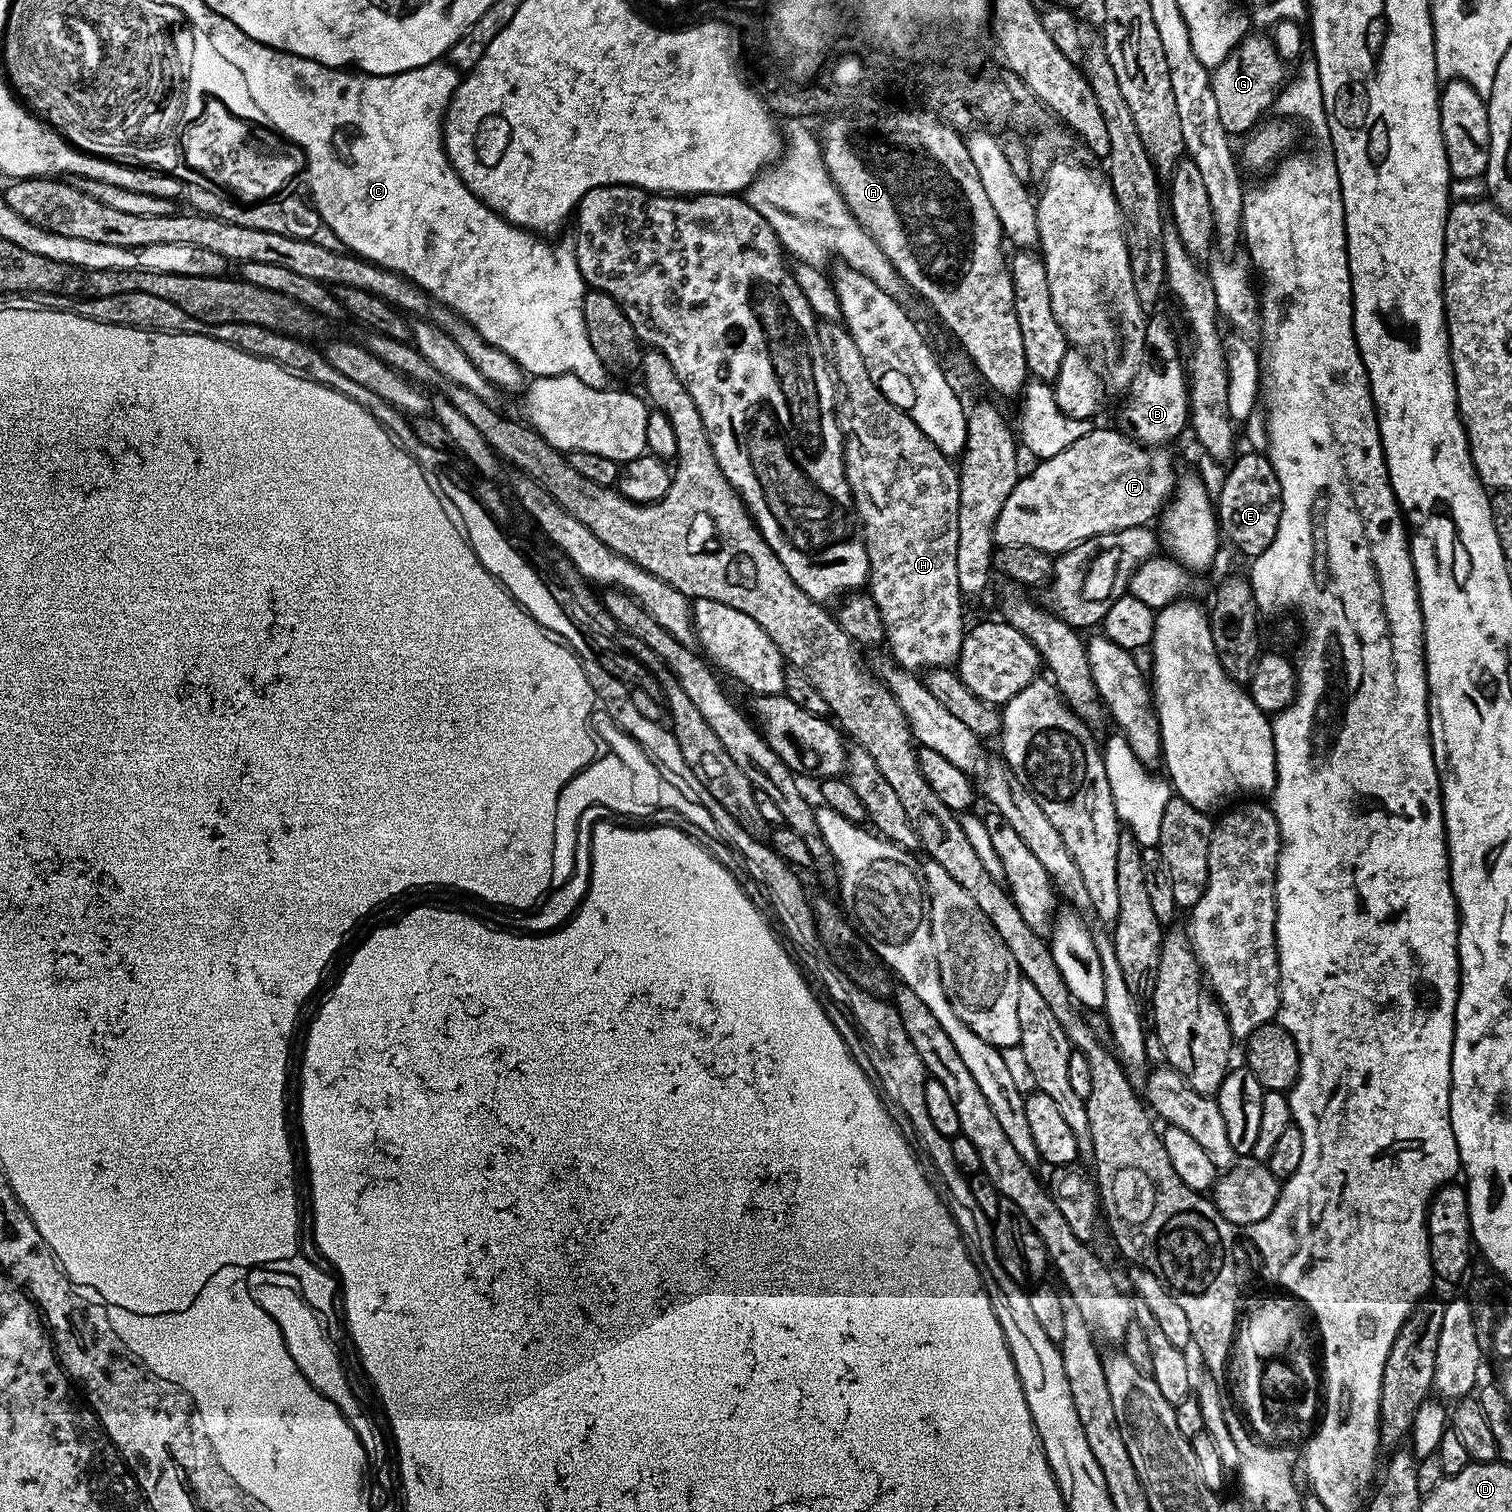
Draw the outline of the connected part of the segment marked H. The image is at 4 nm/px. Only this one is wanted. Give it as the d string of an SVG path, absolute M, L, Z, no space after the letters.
M828 322L823 325L823 335L828 335L827 343L830 345L830 364L834 369L834 380L842 393L842 400L848 403L848 408L852 411L852 416L841 415L839 417L840 430L844 434L844 469L848 475L848 485L852 491L852 503L856 506L856 513L860 515L860 523L864 526L864 545L868 547L868 571L870 573L870 595L878 606L882 614L884 623L884 635L886 637L887 647L892 647L890 653L891 659L895 661L901 669L907 670L913 674L919 673L919 668L931 670L933 668L947 668L955 665L960 658L960 647L964 641L966 624L964 625L964 603L965 597L960 591L958 582L958 502L960 501L960 477L953 461L949 457L943 456L918 430L918 426L910 419L907 412L892 405L882 393L878 386L871 381L870 374L862 360L861 351L854 344L854 338L849 334L845 325L840 322Z

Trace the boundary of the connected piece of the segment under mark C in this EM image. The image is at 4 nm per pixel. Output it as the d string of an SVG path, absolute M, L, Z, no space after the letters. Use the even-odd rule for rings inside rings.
M280 51L280 84L278 92L272 94L266 111L271 120L276 121L288 136L293 137L304 151L304 160L308 164L308 188L311 203L315 205L318 214L324 219L324 224L341 239L349 253L361 256L380 268L389 268L420 287L432 297L433 301L445 304L447 308L457 312L459 316L469 320L498 350L510 354L514 362L518 362L525 373L537 376L577 376L595 388L605 387L609 383L604 361L594 354L594 346L590 346L590 338L586 334L584 321L584 293L586 285L578 270L576 261L576 245L571 239L561 244L547 244L547 239L527 228L517 228L503 220L496 212L490 211L480 199L462 182L462 178L452 168L448 155L444 153L444 138L442 125L444 113L448 110L448 102L456 91L458 83L457 69L451 63L437 62L421 68L411 68L393 76L369 76L359 70L341 70L328 68L305 56L295 56L292 52Z

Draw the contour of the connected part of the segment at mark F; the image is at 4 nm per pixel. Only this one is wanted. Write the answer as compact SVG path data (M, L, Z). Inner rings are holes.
M1093 427L1091 432L1084 437L1079 438L1068 448L1062 450L1061 453L1054 454L1048 459L1041 459L1036 465L1037 468L1032 473L1021 475L1020 480L1014 486L1014 490L1010 494L1010 498L1006 498L1006 502L1002 506L1002 514L998 514L996 519L996 530L994 540L997 545L1013 544L1014 546L1034 546L1038 550L1049 554L1059 554L1073 548L1075 544L1080 544L1084 540L1089 540L1095 536L1101 536L1107 532L1117 532L1118 530L1126 530L1127 528L1143 528L1151 525L1152 519L1161 515L1162 509L1167 505L1171 495L1176 491L1176 482L1178 479L1178 471L1176 472L1176 464L1172 461L1172 456L1168 453L1167 447L1150 448L1139 444L1132 437L1124 435L1123 431L1112 428Z

